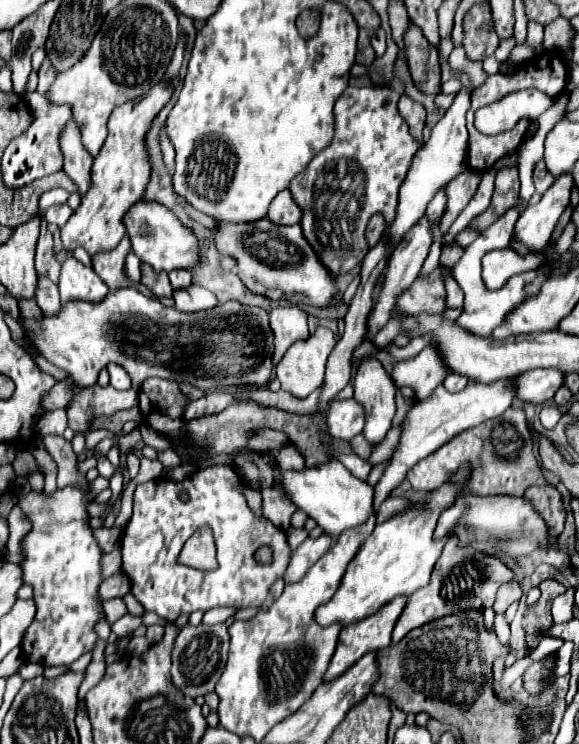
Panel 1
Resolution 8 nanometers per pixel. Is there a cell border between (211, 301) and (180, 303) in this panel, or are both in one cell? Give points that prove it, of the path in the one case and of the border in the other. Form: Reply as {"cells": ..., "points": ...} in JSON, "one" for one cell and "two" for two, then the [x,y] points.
{"cells":"one","points":[[186,304]]}

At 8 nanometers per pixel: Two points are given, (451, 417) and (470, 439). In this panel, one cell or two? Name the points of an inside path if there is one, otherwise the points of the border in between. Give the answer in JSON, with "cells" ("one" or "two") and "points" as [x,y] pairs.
{"cells":"two","points":[[431,454],[436,452],[441,446],[444,446],[449,440],[452,440],[457,434],[469,428],[480,426],[486,421],[501,417],[502,415]]}

